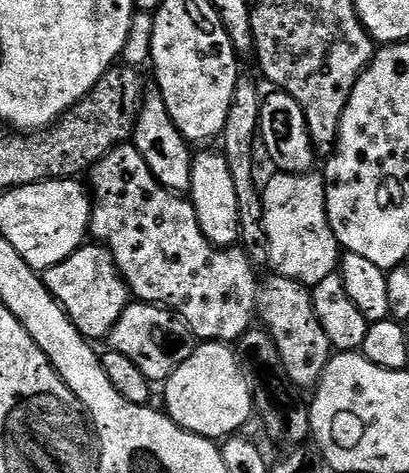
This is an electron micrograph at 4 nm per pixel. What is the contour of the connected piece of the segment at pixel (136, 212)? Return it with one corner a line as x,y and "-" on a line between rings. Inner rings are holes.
131,141
120,144
119,147
116,147
110,153
106,153
106,157
102,157
93,164
87,172
86,183
90,188
90,194
92,196
92,216
90,217
90,223
88,225
91,238
95,240
97,244
103,245
111,251
114,261
116,262
116,267
120,271
120,276
124,279
124,284
128,287
133,300
142,303
152,303
156,307
168,308
169,311
172,311
178,317
182,317
182,321
186,321
186,325
192,331
193,336
200,341
215,341
229,345
235,344
252,326
254,326
257,320
259,320
264,330
271,335
273,341
276,343
280,360
284,366
283,374
286,376
287,382
292,385
297,383
298,386
308,387
308,389
315,388
316,384
320,382
328,360
332,358
334,352
330,341
326,337
326,329
322,329
322,325
314,313
312,296
307,286
275,273
269,274
269,279
266,280
264,284
260,284
260,279
256,276
257,268
248,260
246,252
236,245
227,249
214,246
202,233
202,229
198,225
196,210
192,208
191,202
189,202
183,194
168,191
157,181
154,177
154,173
150,173
150,165
146,165
146,161
142,161
142,157
138,153
135,143

